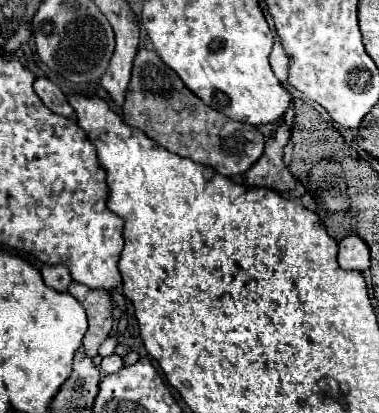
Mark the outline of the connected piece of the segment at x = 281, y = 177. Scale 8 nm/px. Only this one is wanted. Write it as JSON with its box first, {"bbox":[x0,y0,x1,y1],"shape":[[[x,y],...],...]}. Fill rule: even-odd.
{"bbox":[242,138,296,192],"shape":[[[268,138],[264,154],[260,156],[260,160],[242,176],[244,184],[248,184],[248,186],[268,186],[270,190],[276,190],[276,192],[294,190],[296,180],[288,172],[282,156],[284,154],[274,144],[274,138]]]}

